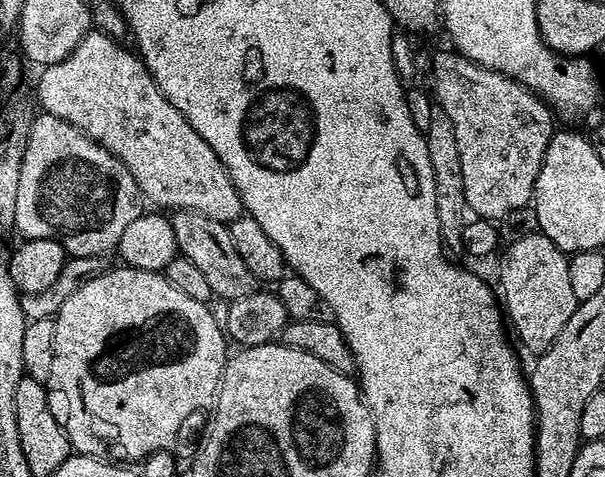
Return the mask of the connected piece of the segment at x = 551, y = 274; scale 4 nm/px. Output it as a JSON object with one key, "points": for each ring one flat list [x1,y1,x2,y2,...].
{"points":[[539,233,527,235,503,248,500,259,500,287,502,307,511,330,520,338,519,346,540,356,554,345,554,337,562,333,566,321,570,321,578,300,570,286,568,255]]}

